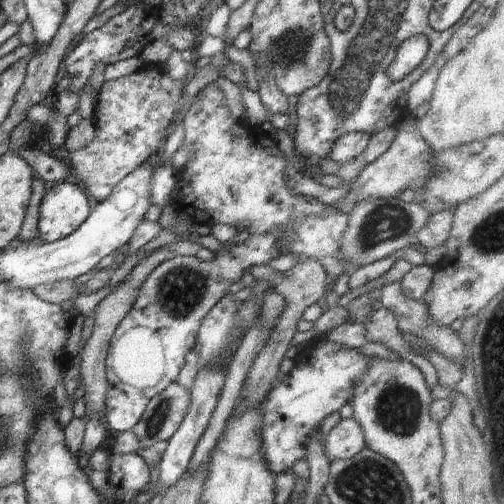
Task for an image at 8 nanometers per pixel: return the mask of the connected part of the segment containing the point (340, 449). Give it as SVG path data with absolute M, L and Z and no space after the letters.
M354 418L341 419L326 436L325 454L331 461L352 458L364 448L364 432Z

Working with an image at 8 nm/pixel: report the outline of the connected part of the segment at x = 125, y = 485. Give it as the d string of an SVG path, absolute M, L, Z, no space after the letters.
M114 453L109 456L108 482L121 502L130 502L148 484L150 468L138 453Z

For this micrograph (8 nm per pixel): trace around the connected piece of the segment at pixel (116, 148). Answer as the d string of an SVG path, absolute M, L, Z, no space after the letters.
M143 64L133 74L106 81L98 90L98 98L94 100L93 117L90 119L96 134L86 147L75 151L68 150L68 166L77 178L78 185L88 194L93 204L104 202L113 188L138 166L145 163L149 156L161 151L163 144L173 129L174 116L182 102L182 89L186 82L174 80L160 65Z

